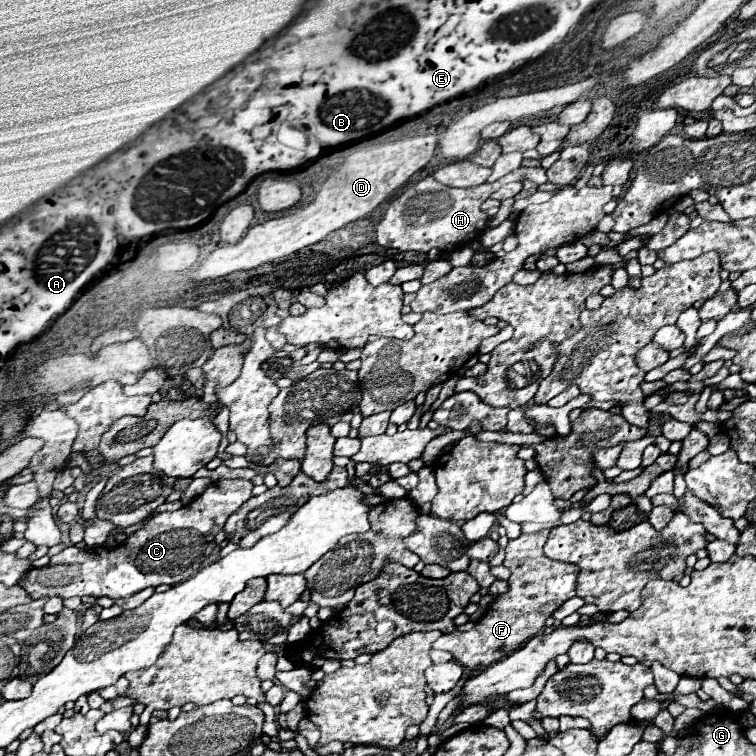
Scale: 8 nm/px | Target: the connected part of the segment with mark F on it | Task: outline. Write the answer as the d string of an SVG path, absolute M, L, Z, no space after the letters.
M543 529L539 533L521 535L507 545L507 557L505 567L511 571L511 577L507 579L509 589L507 593L495 597L493 605L485 609L481 619L475 623L473 629L461 633L447 633L441 639L433 643L433 649L449 651L457 663L473 669L483 671L491 663L503 659L505 655L511 655L517 651L525 641L535 637L539 631L543 631L545 621L549 615L553 615L569 597L575 595L575 583L579 569L571 563L553 561L543 555L543 545L547 541L549 531Z

